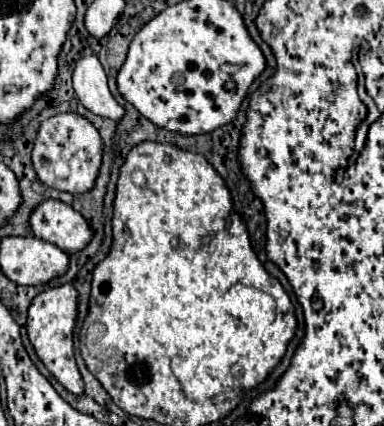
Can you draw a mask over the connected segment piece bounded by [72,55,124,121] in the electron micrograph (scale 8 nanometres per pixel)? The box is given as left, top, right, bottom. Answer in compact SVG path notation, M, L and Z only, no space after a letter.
M96 55L76 61L76 67L72 71L72 87L80 103L94 115L114 121L124 115L124 107L120 107L108 91L106 73Z

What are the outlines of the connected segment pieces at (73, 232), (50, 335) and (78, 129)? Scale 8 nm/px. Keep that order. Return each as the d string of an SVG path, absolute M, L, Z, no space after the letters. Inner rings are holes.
M46 199L34 207L30 213L30 231L66 253L84 249L92 237L88 221L58 199Z
M70 283L38 293L28 307L26 331L28 331L30 343L36 349L38 359L54 375L54 379L62 387L66 387L70 393L82 395L84 383L82 383L80 371L74 361L74 343L72 343L72 329L74 329L74 319L76 319L76 297L78 293Z
M60 113L42 121L36 141L34 141L34 149L32 149L32 163L38 173L38 179L44 185L58 191L68 191L72 195L86 193L94 187L100 161L102 161L102 141L100 141L98 131L88 119L84 119L78 113ZM58 163L68 165L64 167L66 173L56 167Z

